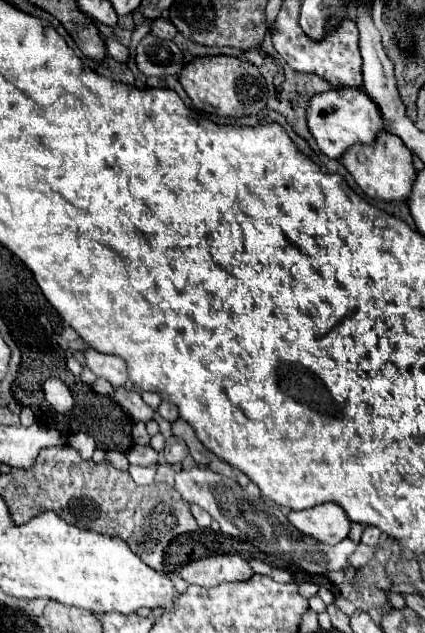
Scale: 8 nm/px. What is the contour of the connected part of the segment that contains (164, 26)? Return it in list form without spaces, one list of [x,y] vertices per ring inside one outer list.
[[[161,16],[161,18],[155,18],[151,22],[151,34],[157,38],[163,38],[163,40],[173,40],[175,38],[175,26],[169,22],[167,16]]]

